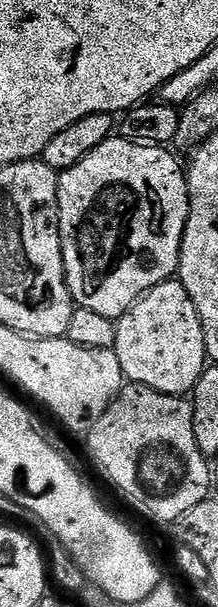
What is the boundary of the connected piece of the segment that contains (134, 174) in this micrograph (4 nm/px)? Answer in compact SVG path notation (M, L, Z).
M109 138L102 142L82 162L70 166L58 176L58 214L60 215L60 245L64 259L64 273L73 301L86 310L102 314L102 318L117 321L135 306L154 286L173 279L180 267L180 247L184 237L184 227L188 221L188 177L185 169L168 153L169 149L154 144L135 144L129 140Z

